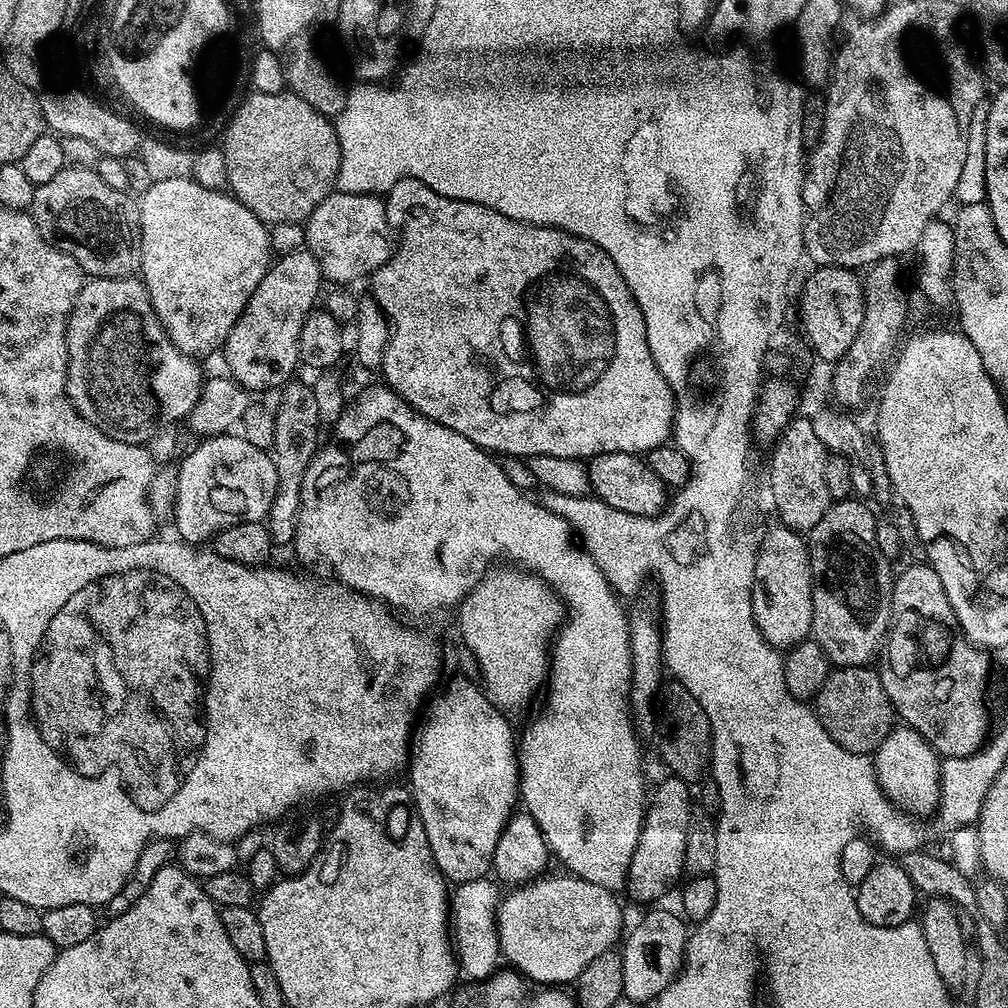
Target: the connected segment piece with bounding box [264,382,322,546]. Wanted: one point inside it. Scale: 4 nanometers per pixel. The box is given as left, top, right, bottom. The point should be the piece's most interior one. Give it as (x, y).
(296, 419)

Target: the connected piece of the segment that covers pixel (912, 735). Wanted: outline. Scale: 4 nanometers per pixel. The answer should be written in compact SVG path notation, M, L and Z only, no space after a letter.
M907 726L893 727L877 744L872 756L876 780L893 803L916 812L932 811L939 805L941 761L932 745Z

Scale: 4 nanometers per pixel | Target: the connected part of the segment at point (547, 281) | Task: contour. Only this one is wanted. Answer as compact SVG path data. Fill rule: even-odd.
M407 179L398 181L397 184L388 189L386 195L383 197L383 201L389 225L393 229L400 228L400 244L398 240L392 257L378 271L373 272L370 277L370 283L372 283L372 288L370 288L371 295L375 296L384 315L388 317L388 345L384 351L384 363L382 365L382 373L384 372L383 383L391 388L393 392L399 394L413 410L420 412L426 418L430 418L442 426L446 426L450 430L454 430L458 434L462 434L462 438L474 442L489 454L505 452L508 456L524 456L523 458L557 456L558 458L580 460L581 458L600 456L604 452L646 454L651 448L659 448L669 443L670 437L674 432L673 424L678 397L673 392L672 387L666 382L664 375L658 370L658 366L652 357L648 339L646 338L646 326L642 318L642 310L636 304L636 299L632 296L632 292L628 288L628 283L622 278L618 266L614 266L612 259L598 245L581 236L572 236L560 228L544 228L540 224L523 224L514 218L506 218L506 214L498 214L498 210L490 210L481 204L446 198L442 194L430 190L430 186L426 186L417 180Z

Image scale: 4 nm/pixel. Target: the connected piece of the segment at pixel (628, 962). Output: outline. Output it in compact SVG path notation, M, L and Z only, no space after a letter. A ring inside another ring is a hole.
M648 912L637 922L628 941L627 936L623 941L624 996L633 1005L640 1006L647 1000L648 1003L655 1001L664 989L672 985L683 969L690 932L689 929L684 929L685 921L677 916L672 912Z

